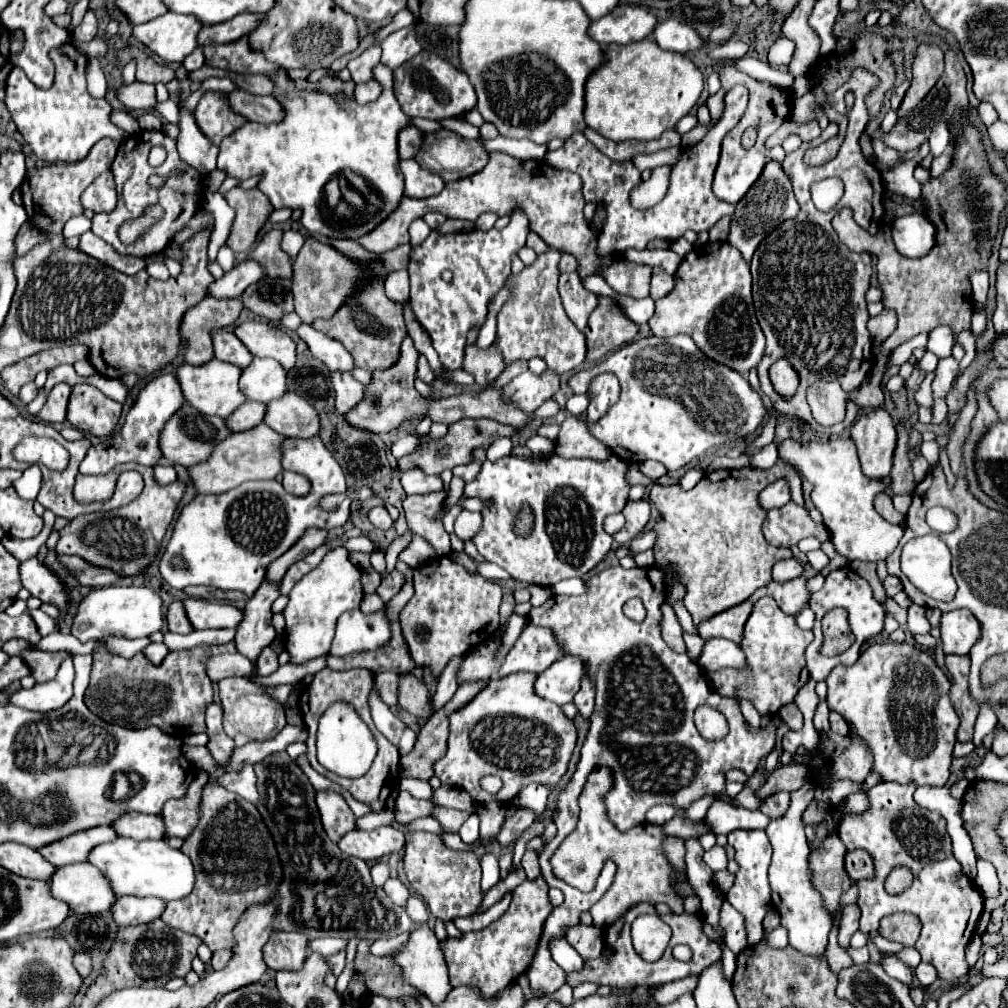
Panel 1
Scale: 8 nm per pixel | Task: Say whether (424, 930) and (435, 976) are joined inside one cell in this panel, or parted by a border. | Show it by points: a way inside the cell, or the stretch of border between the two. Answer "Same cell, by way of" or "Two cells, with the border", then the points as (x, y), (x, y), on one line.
Same cell, by way of (422, 953)

